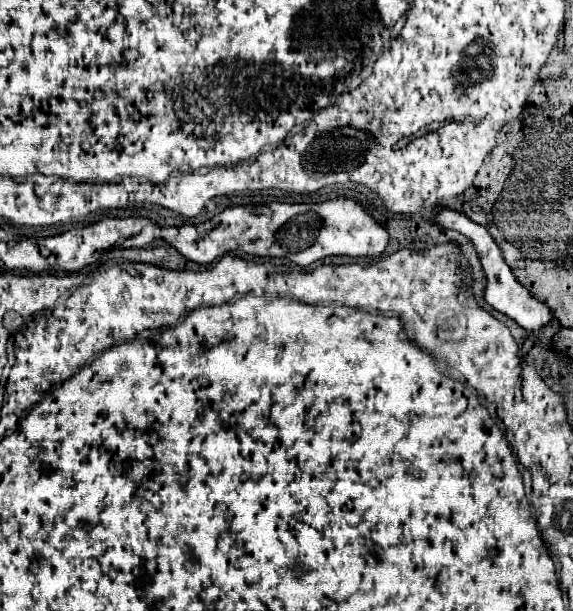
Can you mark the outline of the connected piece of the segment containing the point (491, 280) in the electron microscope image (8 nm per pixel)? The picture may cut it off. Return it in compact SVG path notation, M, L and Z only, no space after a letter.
M438 209L438 215L434 219L434 223L438 223L440 227L446 227L446 229L454 229L454 231L460 231L462 235L466 235L474 247L478 249L478 255L480 255L480 261L482 261L482 267L486 271L486 301L500 313L508 315L510 319L514 319L520 327L524 327L526 331L538 331L542 327L546 327L550 321L552 321L552 311L542 303L538 301L518 279L516 275L512 273L512 269L506 265L504 261L504 255L498 247L498 243L492 239L492 235L486 231L486 227L470 221L464 213L458 213L458 211L452 211L452 209Z

